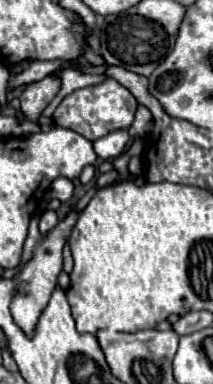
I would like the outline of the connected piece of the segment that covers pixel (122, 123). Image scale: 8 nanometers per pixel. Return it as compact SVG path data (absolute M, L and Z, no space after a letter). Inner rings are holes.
M105 78L101 84L79 88L75 92L71 92L69 96L65 96L61 100L61 104L55 108L51 118L53 118L55 126L75 130L77 134L85 136L87 140L99 140L101 136L105 136L113 130L129 128L133 122L135 110L137 110L135 96L125 86L115 82L113 78Z

